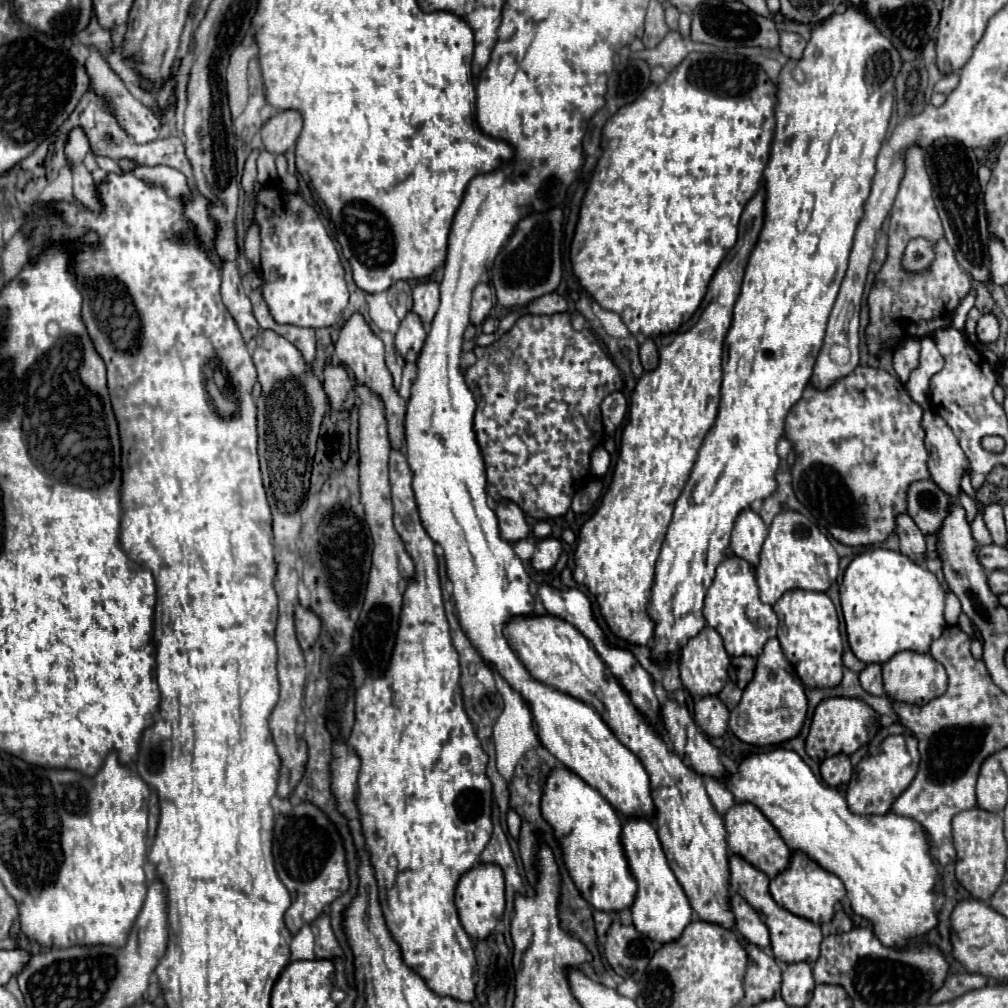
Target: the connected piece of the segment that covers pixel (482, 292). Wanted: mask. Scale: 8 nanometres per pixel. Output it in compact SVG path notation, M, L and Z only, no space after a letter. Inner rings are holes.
M478 284L474 288L474 294L472 294L472 308L470 308L470 324L474 326L480 326L484 322L484 318L488 316L488 312L492 310L496 302L496 296L494 296L494 288L490 284Z

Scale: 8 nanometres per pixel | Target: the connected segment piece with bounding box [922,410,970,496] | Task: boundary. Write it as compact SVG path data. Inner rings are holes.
M924 412L922 426L926 430L926 448L930 454L928 470L932 480L948 496L958 496L962 490L962 474L970 472L964 450L960 448L952 428L948 428L948 424L940 416L936 416L936 412Z

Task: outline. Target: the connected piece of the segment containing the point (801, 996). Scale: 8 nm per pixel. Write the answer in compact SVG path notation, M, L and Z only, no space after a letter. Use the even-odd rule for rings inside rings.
M806 962L788 964L782 972L782 1000L788 1006L806 1006L814 990L812 968Z

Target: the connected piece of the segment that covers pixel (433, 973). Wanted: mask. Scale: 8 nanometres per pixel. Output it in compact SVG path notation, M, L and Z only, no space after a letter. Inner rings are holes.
M398 450L390 452L390 486L394 528L400 534L406 552L412 556L416 570L404 592L392 660L384 676L368 676L354 696L356 722L348 744L362 760L356 802L366 836L366 848L380 886L380 904L386 926L400 944L404 962L418 972L436 994L472 1002L476 986L474 946L458 920L454 888L460 876L478 862L478 856L492 834L492 782L486 776L488 756L480 748L472 722L464 712L460 662L456 648L452 648L452 636L444 614L434 542L420 522L412 492L412 470L406 456Z

